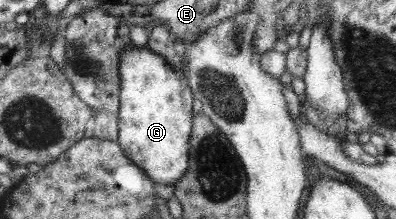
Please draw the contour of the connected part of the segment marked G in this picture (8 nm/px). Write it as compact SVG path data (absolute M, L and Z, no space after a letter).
M128 45L123 50L120 62L122 80L121 105L119 108L118 129L119 146L123 148L128 159L138 164L153 182L173 185L183 177L190 168L192 127L192 92L184 78L182 70L177 70L163 57L146 47Z

